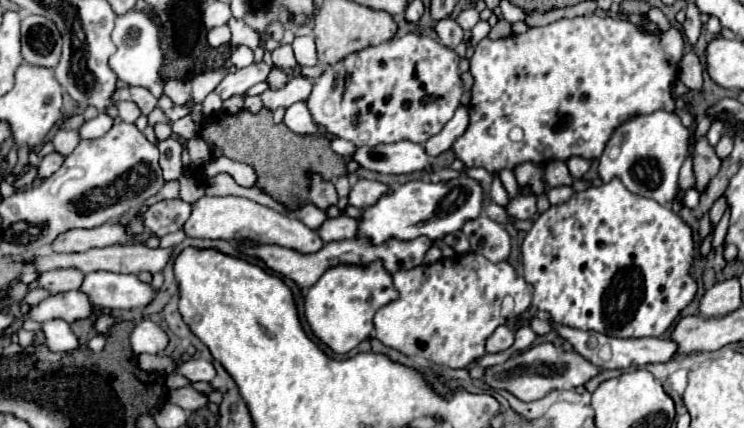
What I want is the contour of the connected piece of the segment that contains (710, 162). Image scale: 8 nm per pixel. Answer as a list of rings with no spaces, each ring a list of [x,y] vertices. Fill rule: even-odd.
[[[706,136],[696,138],[694,142],[694,152],[692,152],[692,162],[694,162],[694,176],[696,176],[696,188],[702,192],[706,188],[706,182],[718,174],[722,160],[716,156],[714,146],[708,144]]]

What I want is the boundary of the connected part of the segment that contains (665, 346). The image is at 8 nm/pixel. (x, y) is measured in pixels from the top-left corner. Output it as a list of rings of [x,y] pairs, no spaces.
[[[570,328],[570,336],[564,336],[564,338],[570,340],[576,352],[580,352],[584,358],[588,358],[590,362],[594,362],[604,370],[628,368],[632,364],[644,366],[654,362],[668,362],[676,352],[676,346],[674,342],[670,342],[670,338],[614,338],[600,332],[584,332],[574,328]]]

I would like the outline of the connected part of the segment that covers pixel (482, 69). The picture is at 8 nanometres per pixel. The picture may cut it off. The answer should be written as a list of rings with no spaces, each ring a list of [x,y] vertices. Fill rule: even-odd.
[[[596,14],[592,16],[578,16],[578,18],[570,18],[570,20],[558,20],[552,22],[548,26],[542,28],[530,28],[524,34],[518,36],[510,36],[510,38],[502,38],[502,40],[490,40],[484,38],[476,50],[474,56],[470,58],[470,74],[474,76],[474,84],[472,84],[472,100],[468,106],[468,114],[470,114],[470,124],[466,128],[466,132],[452,144],[452,150],[456,154],[456,158],[460,158],[468,168],[486,168],[492,176],[498,176],[500,170],[508,168],[514,170],[516,166],[524,164],[524,162],[532,162],[538,166],[548,164],[550,160],[562,160],[568,162],[572,156],[582,156],[584,160],[594,160],[600,158],[606,142],[610,140],[610,134],[622,126],[626,120],[630,120],[632,116],[644,116],[644,114],[652,114],[654,110],[665,110],[667,112],[675,112],[676,106],[672,94],[670,94],[670,86],[676,78],[678,72],[678,62],[682,58],[684,52],[684,38],[678,30],[670,28],[666,32],[660,34],[650,34],[638,26],[634,26],[632,22],[624,22],[624,20],[616,20],[616,18],[600,18]],[[518,126],[524,130],[524,140],[522,142],[512,142],[508,138],[510,130]]]

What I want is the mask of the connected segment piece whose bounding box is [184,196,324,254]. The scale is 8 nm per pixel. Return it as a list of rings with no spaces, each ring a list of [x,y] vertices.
[[[202,196],[198,202],[192,204],[192,216],[188,218],[184,230],[188,236],[196,238],[224,238],[224,240],[254,240],[260,244],[284,244],[286,248],[292,248],[302,254],[318,252],[324,242],[318,238],[314,230],[310,230],[306,224],[292,216],[284,216],[272,208],[260,206],[248,198],[236,198],[236,196],[224,196],[224,198],[212,198]]]

